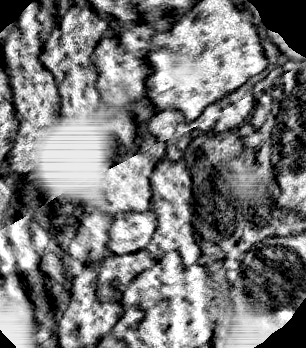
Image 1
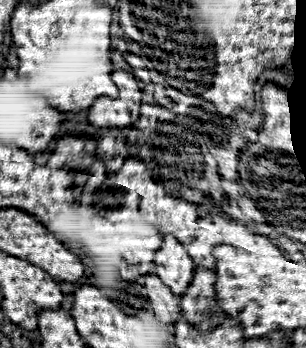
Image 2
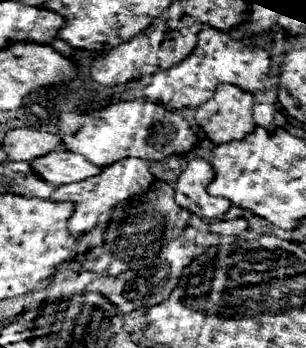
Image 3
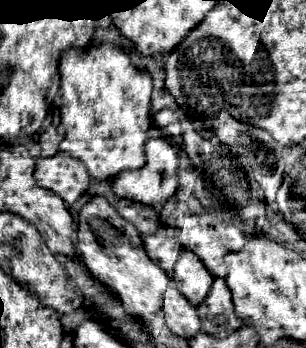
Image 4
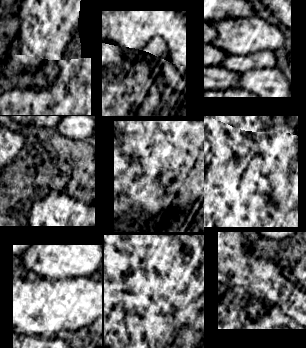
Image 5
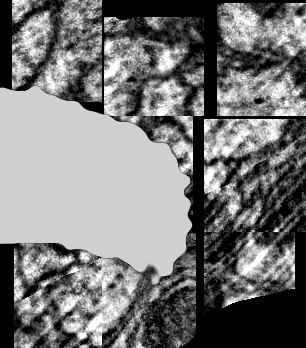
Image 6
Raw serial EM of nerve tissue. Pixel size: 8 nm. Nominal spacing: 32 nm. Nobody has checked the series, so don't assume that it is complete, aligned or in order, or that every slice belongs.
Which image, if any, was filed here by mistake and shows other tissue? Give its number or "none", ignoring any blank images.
5

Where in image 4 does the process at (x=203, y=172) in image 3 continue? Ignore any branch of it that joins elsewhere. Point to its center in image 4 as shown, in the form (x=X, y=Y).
(x=152, y=186)

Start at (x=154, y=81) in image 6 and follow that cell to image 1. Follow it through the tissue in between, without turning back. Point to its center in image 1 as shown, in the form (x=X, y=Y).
(x=119, y=79)

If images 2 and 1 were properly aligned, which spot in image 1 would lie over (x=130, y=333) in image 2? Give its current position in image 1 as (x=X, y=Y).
(x=25, y=238)

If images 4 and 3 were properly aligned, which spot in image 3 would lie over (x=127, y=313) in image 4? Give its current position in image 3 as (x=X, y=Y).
(x=59, y=113)

